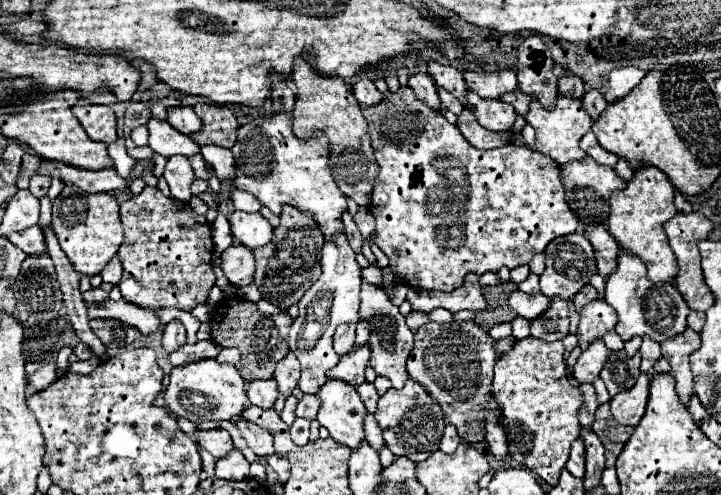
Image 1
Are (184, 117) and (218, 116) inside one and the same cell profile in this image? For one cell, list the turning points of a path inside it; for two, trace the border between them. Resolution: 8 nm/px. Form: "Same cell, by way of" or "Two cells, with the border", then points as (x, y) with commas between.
Two cells, with the border (191, 136), (195, 135), (196, 133), (199, 133), (203, 129), (202, 120), (198, 117), (198, 115), (196, 115), (194, 108)

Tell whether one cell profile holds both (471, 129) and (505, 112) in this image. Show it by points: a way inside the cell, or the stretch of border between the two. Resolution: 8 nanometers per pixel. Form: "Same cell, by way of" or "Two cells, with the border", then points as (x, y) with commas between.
Two cells, with the border (472, 109), (478, 123), (484, 129), (498, 133), (511, 132)

